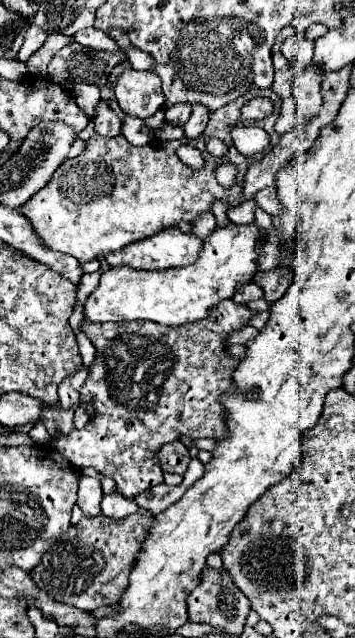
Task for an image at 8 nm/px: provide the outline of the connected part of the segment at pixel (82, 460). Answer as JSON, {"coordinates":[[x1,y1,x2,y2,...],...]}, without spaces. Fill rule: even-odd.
{"coordinates":[[232,299,220,301,208,311,206,319,196,323,184,323,184,327,160,327,158,323,92,323,82,321,82,331,96,347,96,359,90,365,86,383,80,387,80,395,92,401,96,417,80,431,70,431,66,437,54,441,56,451,70,459,76,467,94,467,102,475,108,475,116,483,116,493,134,499,138,493,162,483,162,469,158,465,158,449,164,443,176,441,180,435,194,439,222,439,226,435,224,407,218,403,218,395,232,387,232,371,238,359,232,359,226,349,226,337,244,327,252,319,254,311,234,303]]}

